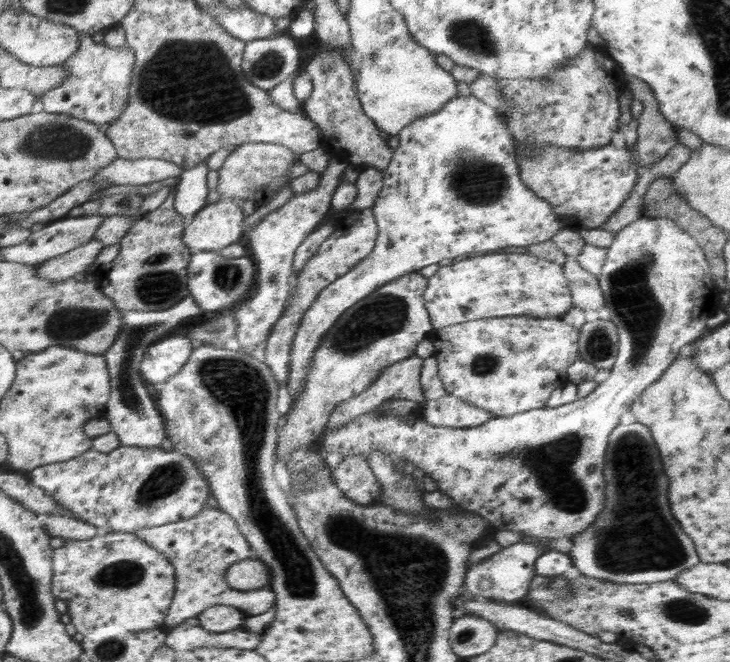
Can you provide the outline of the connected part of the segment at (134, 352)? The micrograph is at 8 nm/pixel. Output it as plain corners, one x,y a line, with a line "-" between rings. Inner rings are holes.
190,294
186,295
178,304
158,312
142,312
142,310
122,311
122,328
116,340
108,350
103,352
110,376
110,398
102,413
102,418
108,420
112,432
117,434
119,443
124,446
161,446
167,436
163,416
157,408
156,399
152,397
144,382
140,370
140,363
146,349
151,343
176,332
180,326
196,318
206,317
194,302

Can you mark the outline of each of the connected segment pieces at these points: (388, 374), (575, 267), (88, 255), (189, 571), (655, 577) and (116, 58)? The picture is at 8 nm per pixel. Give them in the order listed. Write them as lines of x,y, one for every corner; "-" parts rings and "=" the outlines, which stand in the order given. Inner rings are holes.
413,354
410,358
405,358
400,362
395,362
394,364
387,366
382,370
380,376
378,376
378,378
376,378
364,392
354,395
352,399
339,402
335,406
335,409
332,411
329,421
326,424
326,428
333,431
361,414
370,413
371,410
378,408
387,400
412,400
420,404
425,398
424,392
422,391
422,384
420,383
422,365
423,358
=
568,257
563,265
573,307
581,310
600,311
605,305
598,278
582,269
576,258
=
94,238
71,252
38,265
38,277
44,281
60,283
81,272
88,274
88,267
94,263
103,248
104,245
=
206,505
193,518
142,528
134,534
159,550
174,567
175,593
161,629
181,625
183,620
197,617
203,610
216,605
233,606
248,617
262,614
275,606
274,591
268,587
236,590
226,584
225,576
230,566
253,557
253,554
236,521
222,509
=
642,423
619,425
610,433
606,451
606,465
603,466
605,478
605,501
603,509
594,524
574,535
568,553
576,570
588,578
599,578
620,584
640,584
672,581
683,570
698,564
692,539
680,528
670,508
668,498
669,478
666,476
661,454
655,445
651,432
=
80,33
75,53
60,64
69,72
69,78
43,94
40,98
43,111
108,125
126,108
133,64
134,53
130,47
108,48
104,42
95,44
92,35

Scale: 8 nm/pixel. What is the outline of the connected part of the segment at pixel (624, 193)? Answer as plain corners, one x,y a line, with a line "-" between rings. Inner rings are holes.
604,145
588,150
565,149
562,147
542,147
535,155
522,153
517,161
519,177
524,186
527,186
534,194
546,200
552,205
554,214
560,218
576,218
580,225
590,228
600,228
629,198
636,181
641,175
641,168
636,167
630,161
630,154
635,153
635,146
616,148
613,145

